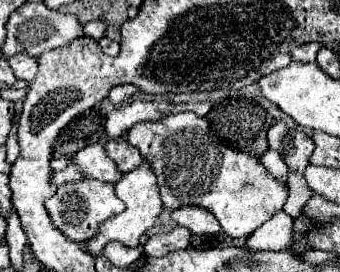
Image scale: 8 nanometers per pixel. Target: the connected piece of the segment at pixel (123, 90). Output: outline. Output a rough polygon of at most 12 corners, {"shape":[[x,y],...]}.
{"shape":[[115,85],[109,91],[113,103],[131,99],[135,85]]}

